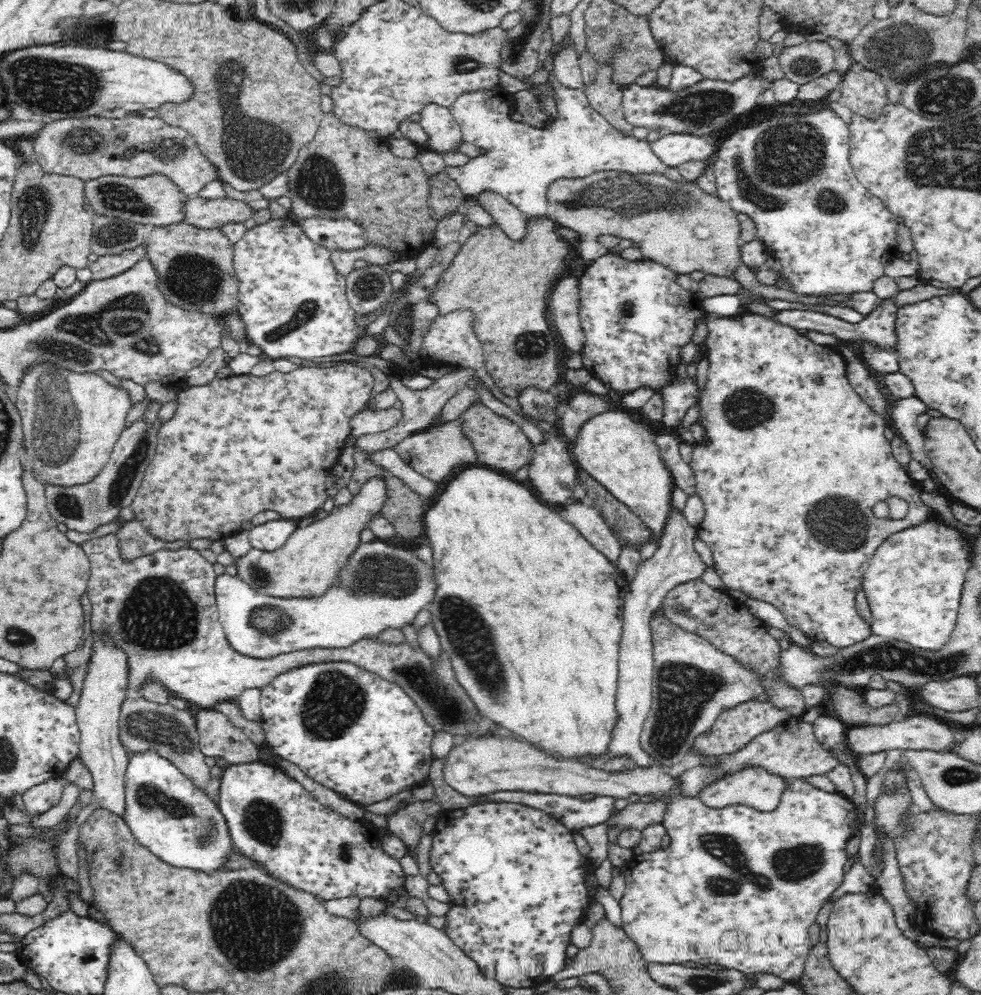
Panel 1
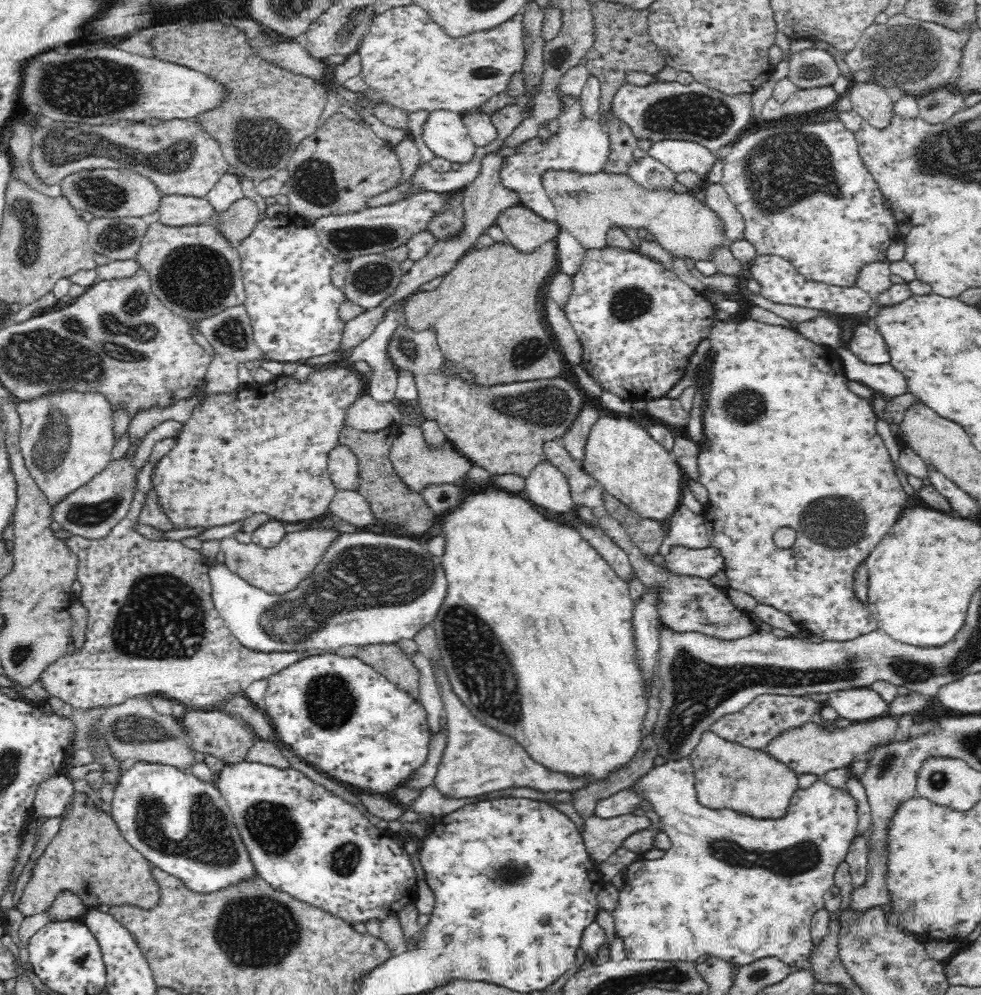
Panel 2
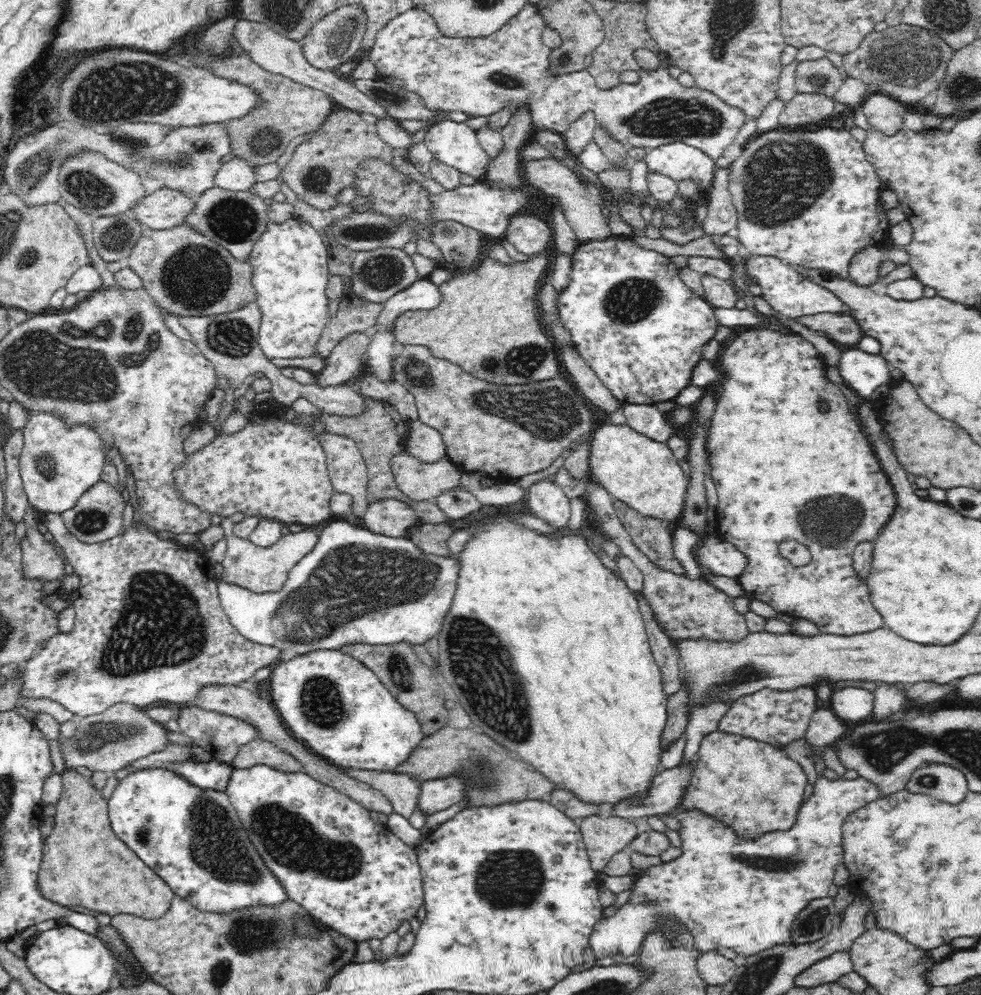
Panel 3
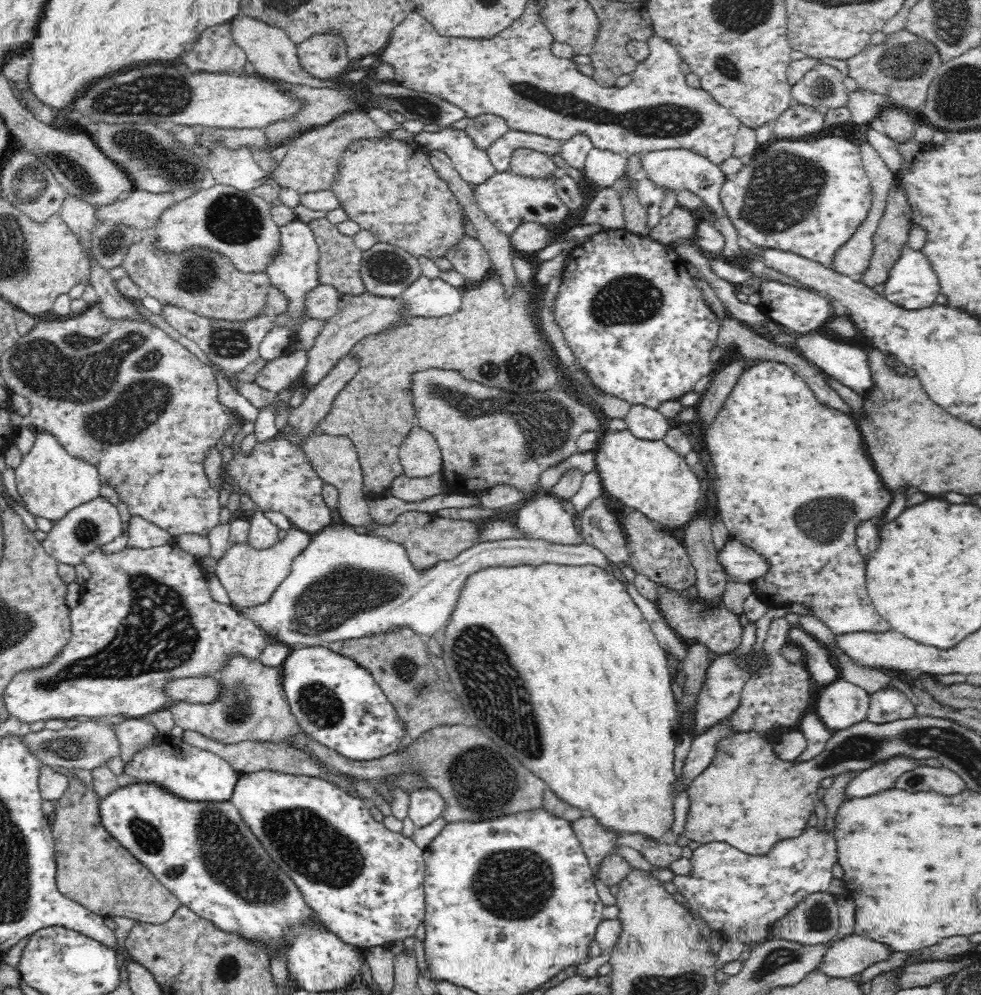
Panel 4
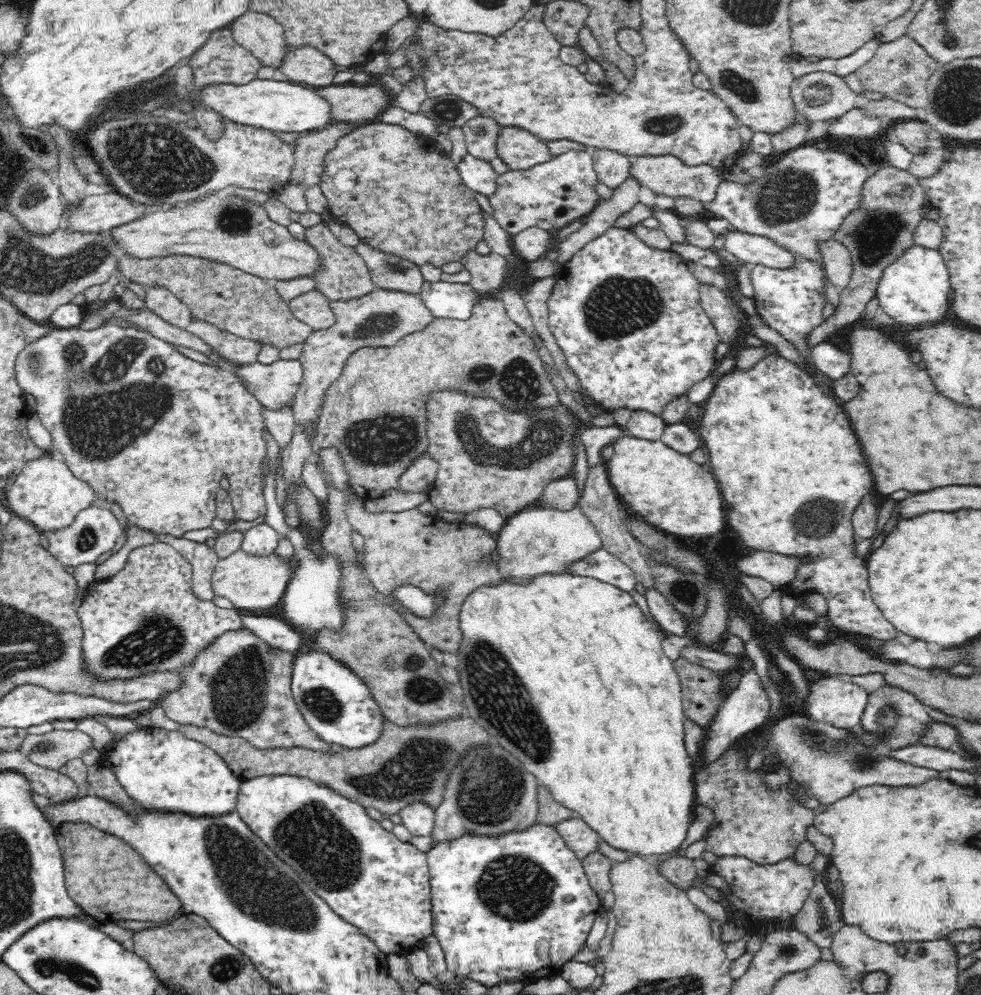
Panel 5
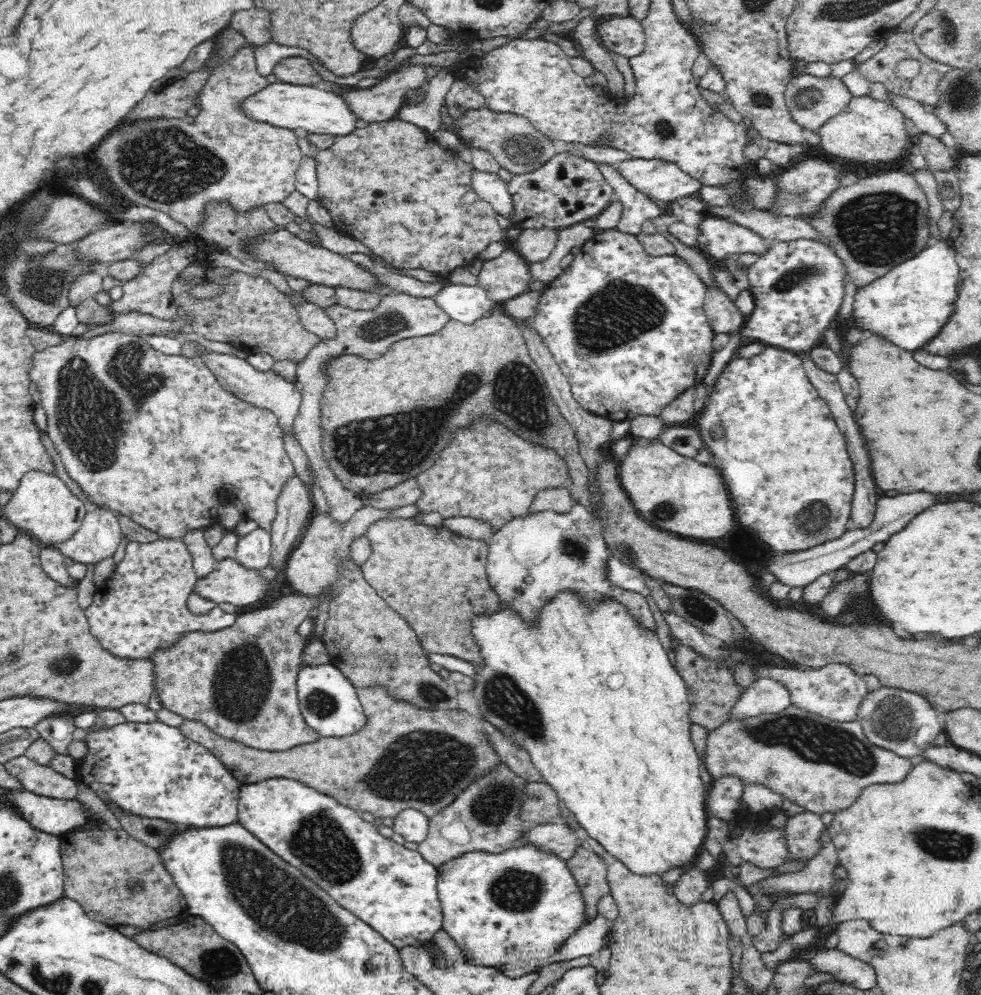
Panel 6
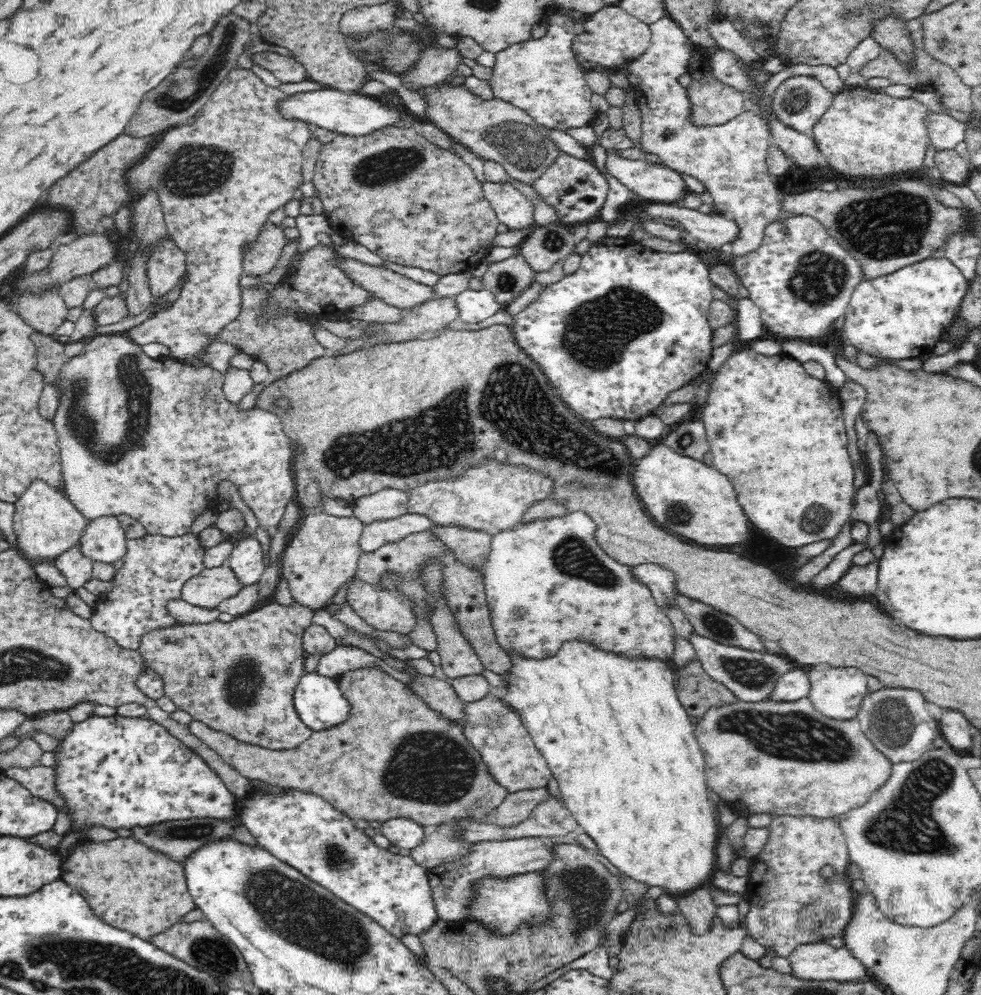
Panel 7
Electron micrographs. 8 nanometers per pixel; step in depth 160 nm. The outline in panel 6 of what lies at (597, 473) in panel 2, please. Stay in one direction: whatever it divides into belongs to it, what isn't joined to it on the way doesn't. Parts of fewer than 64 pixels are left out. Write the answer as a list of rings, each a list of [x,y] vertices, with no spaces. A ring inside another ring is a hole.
[[[659,440],[638,441],[621,458],[617,458],[618,477],[634,508],[648,523],[682,538],[721,538],[734,524],[733,505],[728,500],[728,492],[722,484],[720,474],[709,464],[699,463],[693,458],[678,454],[674,449]]]

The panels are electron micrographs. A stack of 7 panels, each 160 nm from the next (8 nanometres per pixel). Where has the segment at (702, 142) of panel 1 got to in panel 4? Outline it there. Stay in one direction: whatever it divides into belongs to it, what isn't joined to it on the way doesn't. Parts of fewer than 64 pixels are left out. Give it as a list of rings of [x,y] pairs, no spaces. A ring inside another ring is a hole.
[[[681,147],[670,148],[668,150],[656,150],[654,152],[641,154],[642,173],[652,180],[661,189],[670,188],[676,192],[689,191],[696,194],[700,199],[712,208],[717,218],[715,227],[722,233],[726,244],[721,252],[722,258],[738,257],[743,251],[737,244],[737,230],[732,224],[721,201],[721,189],[725,184],[725,175],[710,159]]]

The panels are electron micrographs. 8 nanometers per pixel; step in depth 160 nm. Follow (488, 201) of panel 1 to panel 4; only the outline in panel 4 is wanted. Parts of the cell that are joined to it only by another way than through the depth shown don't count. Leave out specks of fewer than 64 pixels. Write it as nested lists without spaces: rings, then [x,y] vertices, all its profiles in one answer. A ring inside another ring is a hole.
[[[528,221],[509,235],[509,241],[514,251],[539,253],[549,244],[550,232],[543,224]]]

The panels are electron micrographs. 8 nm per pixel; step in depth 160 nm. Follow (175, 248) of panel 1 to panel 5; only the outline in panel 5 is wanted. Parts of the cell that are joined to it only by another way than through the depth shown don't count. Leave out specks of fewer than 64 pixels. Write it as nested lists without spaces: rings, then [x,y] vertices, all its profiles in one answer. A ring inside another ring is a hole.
[[[125,254],[118,262],[118,272],[122,274],[123,278],[141,284],[145,289],[154,289],[157,286],[157,288],[168,290],[168,292],[180,299],[197,319],[212,323],[220,330],[252,338],[262,342],[262,344],[274,345],[280,350],[288,346],[294,346],[294,344],[306,342],[314,331],[310,325],[294,316],[289,303],[283,301],[283,298],[277,293],[270,281],[246,274],[227,264],[181,255],[142,259]]]

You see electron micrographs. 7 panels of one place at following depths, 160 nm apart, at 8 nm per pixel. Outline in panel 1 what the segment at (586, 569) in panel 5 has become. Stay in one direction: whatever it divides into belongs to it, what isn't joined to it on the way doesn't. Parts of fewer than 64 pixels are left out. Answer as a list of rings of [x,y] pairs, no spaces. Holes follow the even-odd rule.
[[[372,540],[368,543],[362,544],[354,556],[350,558],[350,562],[345,565],[345,569],[342,570],[342,586],[334,586],[328,590],[325,596],[318,599],[276,599],[262,595],[254,590],[249,584],[246,584],[238,575],[230,576],[226,572],[217,576],[215,584],[215,594],[217,599],[217,610],[219,611],[219,620],[226,635],[226,641],[230,644],[230,648],[234,650],[238,655],[246,656],[249,658],[258,659],[270,659],[275,658],[287,653],[293,653],[294,651],[304,649],[339,649],[345,646],[350,646],[353,642],[358,641],[360,638],[372,638],[377,636],[380,630],[384,628],[396,628],[401,630],[404,626],[411,625],[416,615],[422,611],[422,608],[428,606],[434,598],[435,585],[433,582],[433,570],[431,562],[422,562],[418,560],[415,555],[415,550],[406,549],[401,547],[397,543],[385,543],[380,540]]]

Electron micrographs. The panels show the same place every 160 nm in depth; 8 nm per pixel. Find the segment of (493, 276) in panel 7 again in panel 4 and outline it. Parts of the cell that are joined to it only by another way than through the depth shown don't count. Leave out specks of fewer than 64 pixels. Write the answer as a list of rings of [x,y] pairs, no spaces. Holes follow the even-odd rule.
[[[464,234],[448,248],[444,257],[451,263],[452,268],[473,283],[480,282],[494,271],[492,260],[484,245],[474,238]]]

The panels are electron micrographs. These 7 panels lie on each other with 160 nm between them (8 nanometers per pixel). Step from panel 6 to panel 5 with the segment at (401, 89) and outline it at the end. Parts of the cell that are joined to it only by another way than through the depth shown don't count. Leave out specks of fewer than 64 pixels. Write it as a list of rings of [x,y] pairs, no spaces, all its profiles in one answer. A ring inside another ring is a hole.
[[[326,85],[313,91],[329,105],[332,122],[369,124],[388,107],[385,90],[376,85]]]

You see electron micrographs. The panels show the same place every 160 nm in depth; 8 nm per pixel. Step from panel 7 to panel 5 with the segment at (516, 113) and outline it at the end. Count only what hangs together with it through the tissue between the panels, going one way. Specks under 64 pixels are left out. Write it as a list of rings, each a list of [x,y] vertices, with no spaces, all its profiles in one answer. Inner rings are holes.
[[[514,127],[503,128],[497,157],[506,161],[512,171],[530,170],[533,166],[550,162],[553,158],[541,138]]]

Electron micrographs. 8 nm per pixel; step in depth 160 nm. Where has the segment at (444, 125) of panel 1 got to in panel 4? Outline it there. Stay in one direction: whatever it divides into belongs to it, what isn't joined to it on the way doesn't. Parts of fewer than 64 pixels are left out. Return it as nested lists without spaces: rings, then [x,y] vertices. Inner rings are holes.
[[[446,126],[440,132],[424,132],[415,136],[415,145],[426,152],[438,151],[443,153],[451,164],[459,172],[463,180],[474,185],[482,184],[489,180],[492,175],[497,173],[496,167],[491,163],[490,158],[485,150],[479,148],[476,142],[467,134],[465,130],[458,130],[452,126]]]

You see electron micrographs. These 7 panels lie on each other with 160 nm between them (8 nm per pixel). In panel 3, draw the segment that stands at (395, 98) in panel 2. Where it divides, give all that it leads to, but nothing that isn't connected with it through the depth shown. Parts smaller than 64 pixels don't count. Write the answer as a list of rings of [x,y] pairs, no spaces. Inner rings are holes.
[[[526,4],[522,10],[513,16],[502,28],[485,37],[450,38],[438,28],[436,21],[420,7],[412,7],[394,15],[376,33],[374,44],[368,49],[368,60],[376,68],[377,79],[408,92],[413,92],[428,110],[460,111],[472,114],[474,117],[487,117],[496,113],[506,105],[514,111],[520,106],[526,106],[531,114],[532,126],[537,131],[550,130],[564,136],[572,122],[580,118],[585,110],[595,113],[597,125],[603,126],[625,144],[646,150],[672,142],[684,142],[708,154],[716,160],[730,144],[735,143],[742,126],[746,124],[746,111],[724,102],[717,94],[694,87],[682,86],[668,72],[670,60],[665,53],[660,52],[660,66],[653,71],[641,69],[638,84],[621,82],[610,90],[600,90],[595,78],[586,68],[581,71],[561,72],[559,76],[551,76],[549,70],[550,49],[541,39],[545,27],[544,18],[539,8]]]

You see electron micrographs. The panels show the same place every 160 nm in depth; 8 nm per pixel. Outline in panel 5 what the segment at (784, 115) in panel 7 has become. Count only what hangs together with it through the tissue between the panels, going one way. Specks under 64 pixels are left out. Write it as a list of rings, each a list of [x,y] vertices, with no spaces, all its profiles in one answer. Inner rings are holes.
[[[822,71],[795,78],[791,97],[798,115],[810,123],[836,120],[861,103],[860,96],[846,85],[843,76]]]

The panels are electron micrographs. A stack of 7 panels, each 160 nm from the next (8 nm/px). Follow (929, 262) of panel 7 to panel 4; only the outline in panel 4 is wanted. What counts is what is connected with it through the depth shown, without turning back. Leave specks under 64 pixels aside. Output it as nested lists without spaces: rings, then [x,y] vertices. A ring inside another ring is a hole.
[[[913,244],[906,245],[900,260],[890,270],[883,294],[906,309],[919,309],[935,303],[939,294],[938,279],[916,244],[915,249]]]

